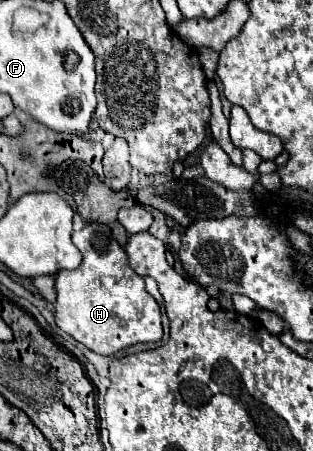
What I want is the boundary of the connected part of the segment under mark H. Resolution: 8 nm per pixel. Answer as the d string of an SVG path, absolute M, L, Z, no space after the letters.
M86 224L80 232L72 234L72 240L82 252L82 264L76 270L60 270L54 274L54 286L58 292L58 298L54 302L56 326L96 354L114 354L138 342L158 342L162 338L160 306L146 292L144 278L128 266L128 256L112 236L110 228L106 224Z

